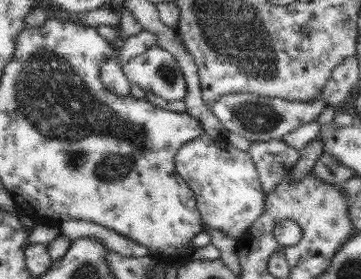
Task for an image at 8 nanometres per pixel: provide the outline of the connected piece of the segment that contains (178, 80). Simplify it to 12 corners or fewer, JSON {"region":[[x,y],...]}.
{"region":[[157,44],[121,69],[164,100],[183,100],[187,84],[175,56]]}

